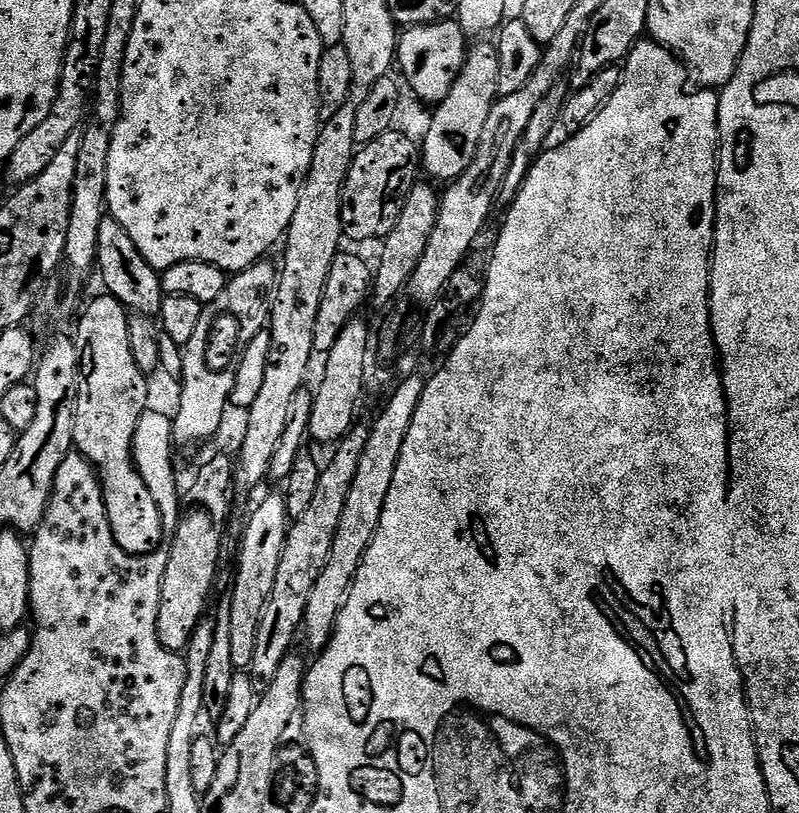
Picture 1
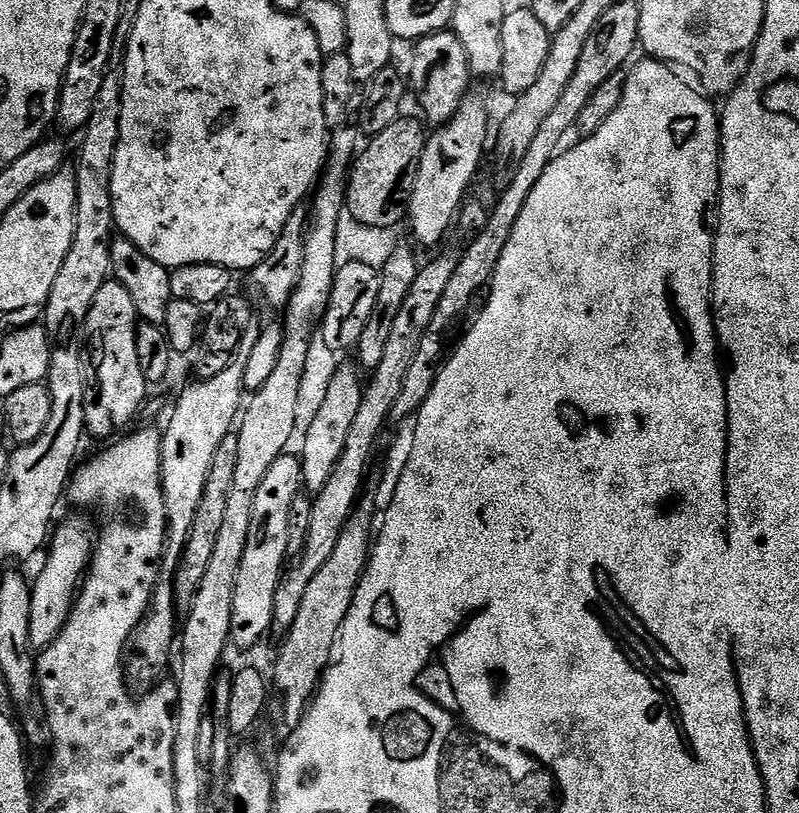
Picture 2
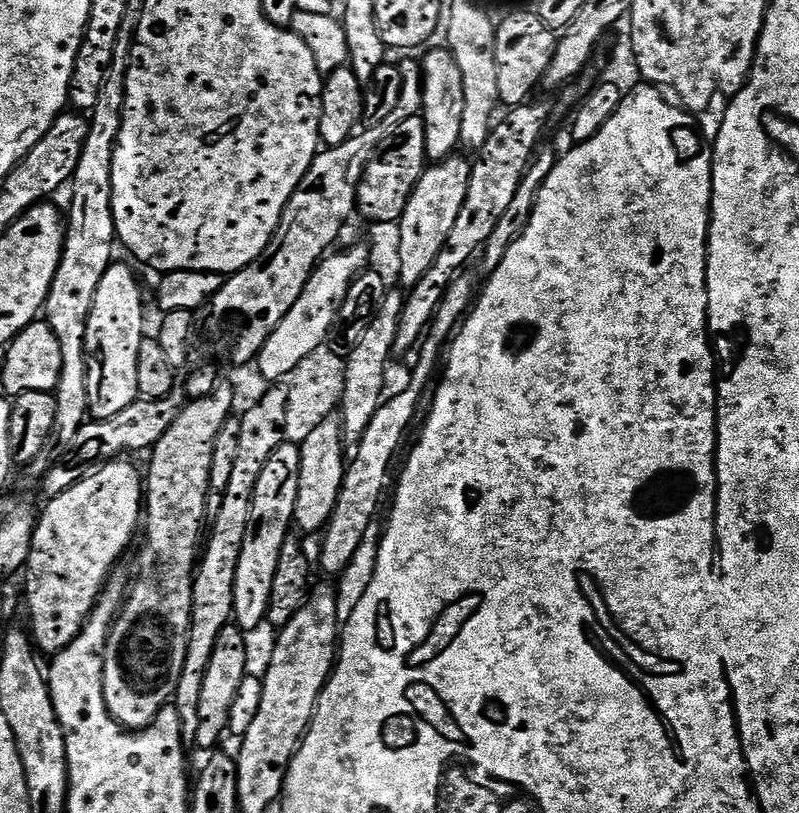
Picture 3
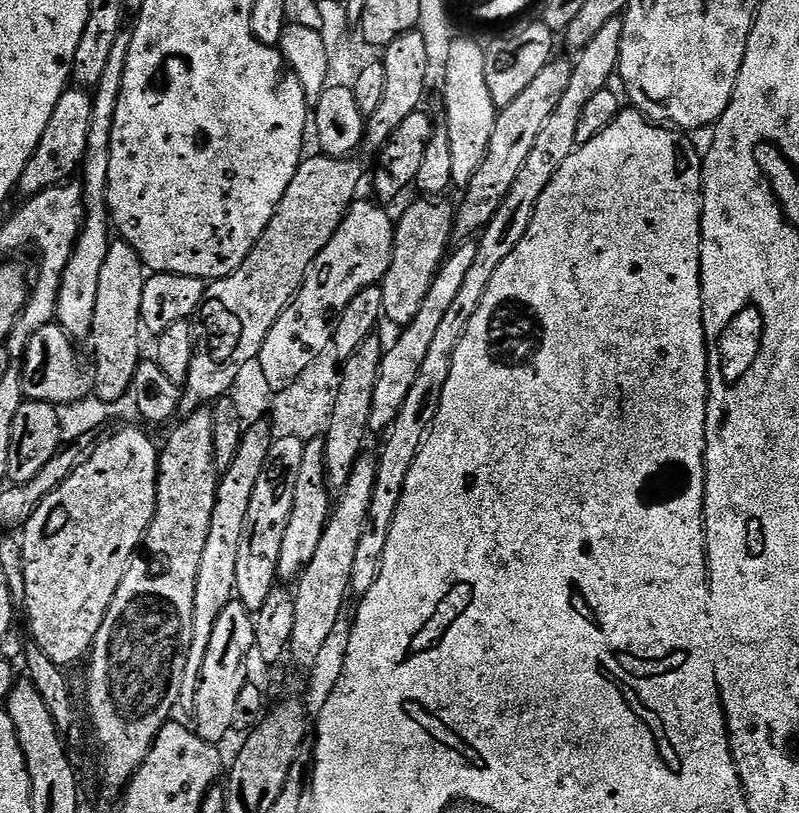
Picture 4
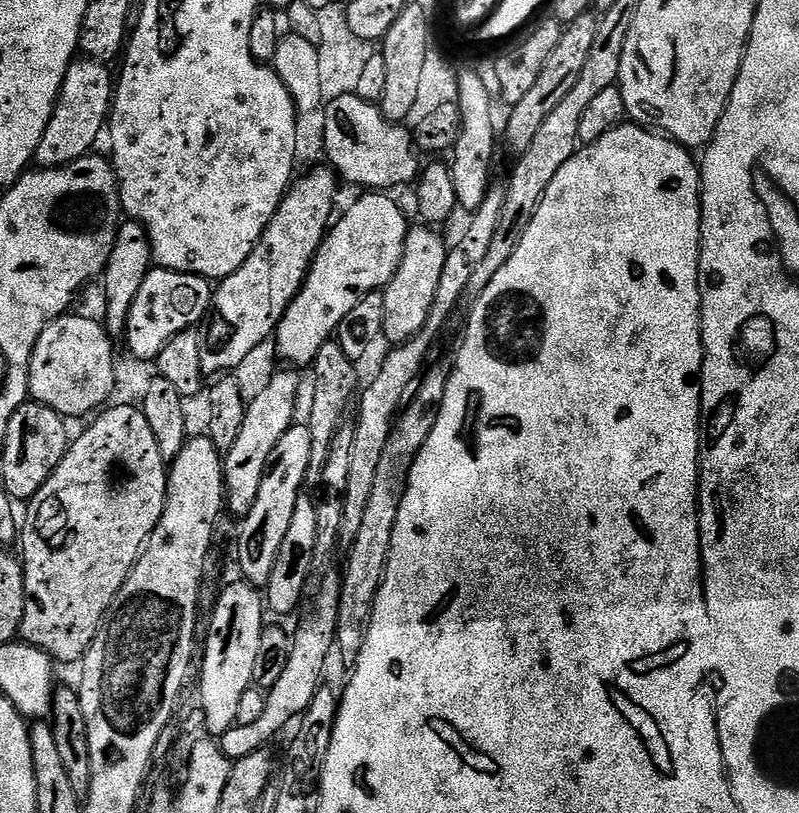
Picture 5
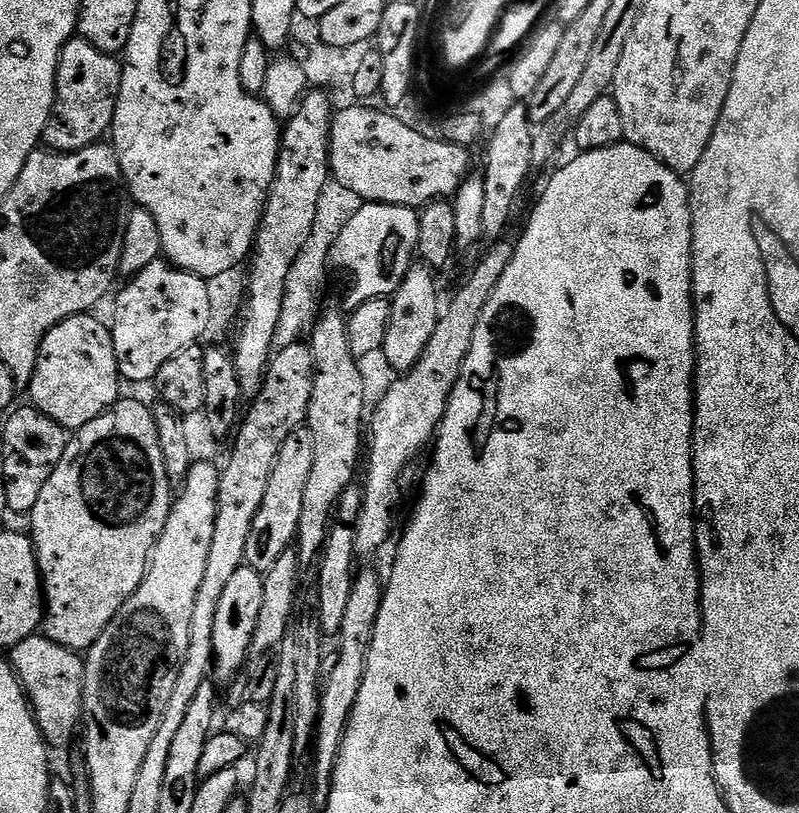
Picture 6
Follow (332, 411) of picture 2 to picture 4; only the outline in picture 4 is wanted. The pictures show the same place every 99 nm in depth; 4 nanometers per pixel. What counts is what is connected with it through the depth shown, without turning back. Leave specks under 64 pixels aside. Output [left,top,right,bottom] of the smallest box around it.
[277,439,334,582]

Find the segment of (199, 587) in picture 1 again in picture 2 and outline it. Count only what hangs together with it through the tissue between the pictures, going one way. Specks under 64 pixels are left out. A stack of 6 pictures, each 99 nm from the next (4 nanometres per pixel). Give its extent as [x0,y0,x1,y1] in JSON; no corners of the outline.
[174,434,238,610]

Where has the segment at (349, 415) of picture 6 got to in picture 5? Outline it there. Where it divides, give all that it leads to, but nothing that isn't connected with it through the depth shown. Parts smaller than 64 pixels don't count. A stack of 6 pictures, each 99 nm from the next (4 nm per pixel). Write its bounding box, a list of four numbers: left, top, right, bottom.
[306,342,357,486]

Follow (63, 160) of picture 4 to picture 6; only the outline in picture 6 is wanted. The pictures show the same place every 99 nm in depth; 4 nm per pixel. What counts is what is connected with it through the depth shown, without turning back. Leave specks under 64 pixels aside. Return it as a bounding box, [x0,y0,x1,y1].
[43,38,123,152]

